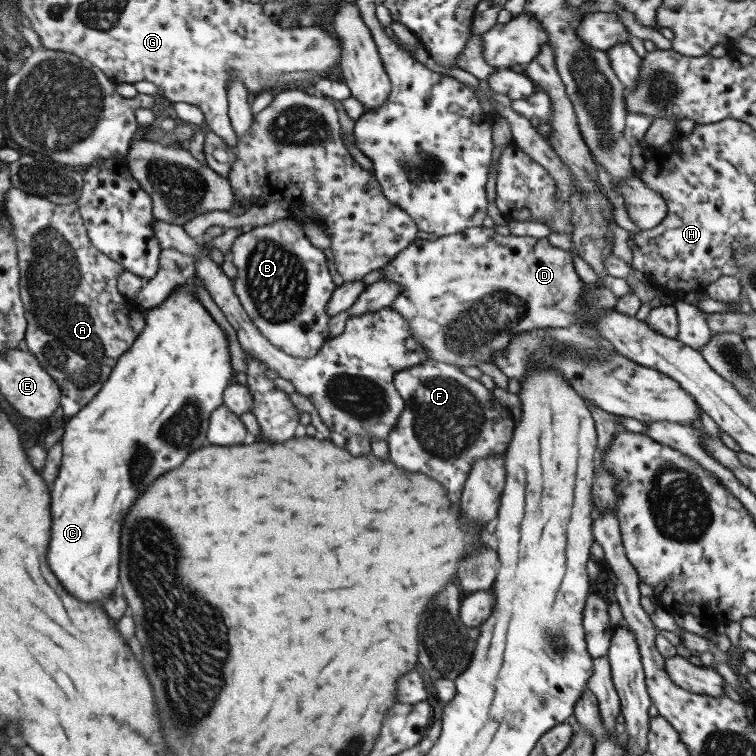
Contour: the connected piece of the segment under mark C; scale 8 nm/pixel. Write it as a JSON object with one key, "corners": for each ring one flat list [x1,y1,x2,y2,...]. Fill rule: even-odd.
{"corners":[[180,285,176,286,166,300,158,306,152,308,150,312,144,314,146,327,141,332,140,337,136,338,135,344,130,350,119,359,114,366,108,380,104,382,102,389,96,394,96,397,90,401,82,410,79,410,74,416,69,417,69,421,64,426,64,434,62,436,62,461,58,476,52,486,52,542,48,548,48,564,52,568,52,572,60,578,60,582,64,584,64,588,68,588,76,598,84,600,84,602,96,602,102,600,104,596,110,596,114,592,114,586,118,582,118,562,120,562,120,534,122,534,122,524,124,518,128,514,128,510,132,508,132,504,136,502,136,498,140,494,146,492,146,488,158,480,162,474,166,474,168,470,180,466,190,450,198,450,206,438,210,415,218,406,223,405,223,395,227,390,227,386,235,380,235,372,231,368,230,354,228,352,227,334,218,323,210,316,208,310,202,305,195,294,190,294,186,290,180,290],[166,426,162,430,162,440,164,440,164,448,160,454,156,454,156,428]]}

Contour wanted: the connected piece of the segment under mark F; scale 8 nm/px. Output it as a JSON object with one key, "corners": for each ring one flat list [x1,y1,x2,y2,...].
{"corners":[[428,360,396,373,393,383,404,402,404,409,387,440,392,462,404,470,422,472,430,478,436,478,448,490,448,498,458,502,473,463,488,455,505,453,515,428,512,414,499,404,493,392,480,383,479,379,467,376,452,364]]}

